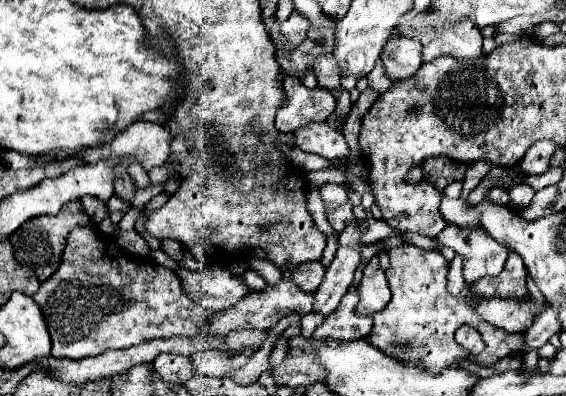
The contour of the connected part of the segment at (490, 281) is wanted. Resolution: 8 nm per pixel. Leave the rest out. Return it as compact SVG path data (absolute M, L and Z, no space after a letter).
M510 252L505 268L499 276L485 276L473 284L477 296L499 296L499 298L517 298L527 300L527 268L522 258Z

